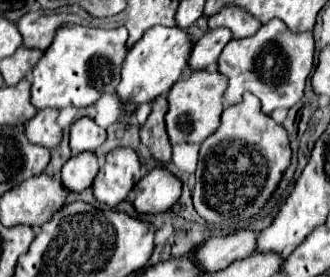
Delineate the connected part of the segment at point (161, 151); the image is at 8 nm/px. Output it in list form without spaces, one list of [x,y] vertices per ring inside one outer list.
[[[156,97],[152,101],[152,113],[148,121],[140,127],[140,141],[142,145],[148,145],[152,157],[158,163],[168,163],[172,159],[172,145],[168,141],[164,127],[166,111],[168,111],[168,101],[164,97]]]

